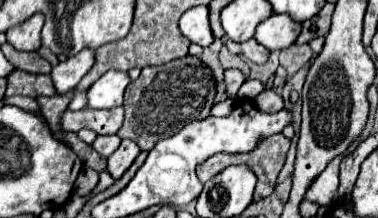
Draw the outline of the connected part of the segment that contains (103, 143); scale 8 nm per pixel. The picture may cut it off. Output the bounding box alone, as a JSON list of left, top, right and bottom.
[93,136,121,158]

